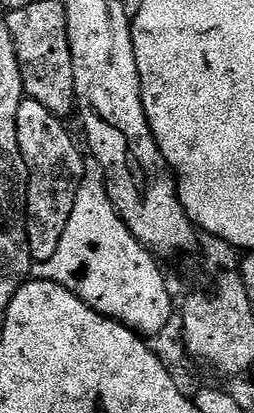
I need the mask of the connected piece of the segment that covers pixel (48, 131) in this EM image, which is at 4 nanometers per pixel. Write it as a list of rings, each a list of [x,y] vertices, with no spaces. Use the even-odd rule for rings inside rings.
[[[28,98],[21,101],[17,111],[17,137],[25,169],[29,171],[25,225],[29,255],[39,263],[54,257],[59,240],[70,221],[75,196],[85,174],[86,157],[81,156],[72,134],[61,124],[64,124],[62,117],[53,116],[47,106],[39,106],[39,102]]]

